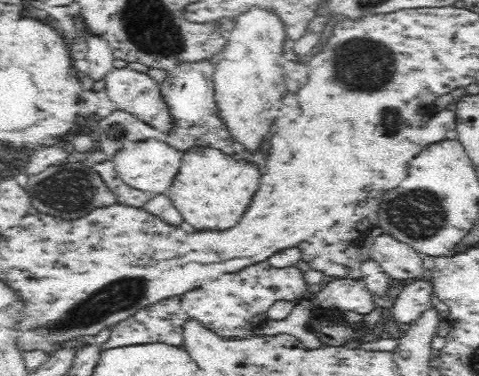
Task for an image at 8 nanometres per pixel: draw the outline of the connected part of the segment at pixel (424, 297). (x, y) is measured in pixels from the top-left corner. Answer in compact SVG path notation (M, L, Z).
M428 278L399 286L401 291L395 299L387 301L387 313L395 323L411 323L421 311L431 305L432 284Z

